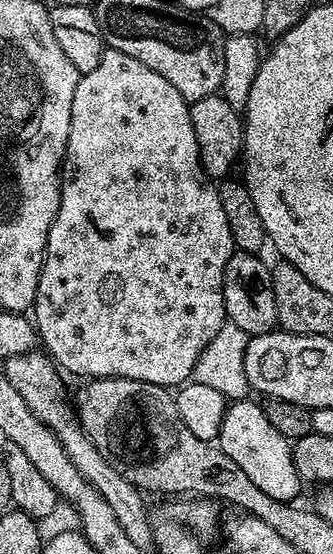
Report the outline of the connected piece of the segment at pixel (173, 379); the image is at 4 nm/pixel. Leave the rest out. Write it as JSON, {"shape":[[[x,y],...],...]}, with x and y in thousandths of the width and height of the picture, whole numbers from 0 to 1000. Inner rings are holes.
{"shape":[[[327,87],[309,88],[300,101],[300,116],[288,116],[288,123],[276,123],[276,130],[243,135],[228,152],[228,173],[216,173],[216,224],[204,238],[204,260],[198,262],[198,289],[186,294],[186,352],[180,354],[180,375],[168,383],[168,397],[156,404],[156,412],[144,419],[144,440],[138,442],[138,460],[126,471],[126,496],[114,507],[114,525],[102,536],[96,554],[96,579],[114,592],[114,606],[123,623],[132,626],[135,637],[159,648],[165,655],[201,675],[237,675],[246,686],[276,682],[393,682],[396,686],[432,686],[444,693],[468,693],[502,700],[535,700],[550,695],[580,677],[583,661],[595,655],[601,635],[613,635],[613,628],[625,628],[625,621],[649,606],[649,599],[661,599],[661,592],[676,588],[685,576],[679,558],[673,556],[673,527],[667,514],[673,513],[673,484],[685,477],[691,460],[703,457],[709,446],[697,433],[697,419],[685,412],[685,390],[673,390],[673,375],[655,359],[652,341],[637,334],[634,323],[622,321],[607,309],[607,291],[601,289],[601,274],[589,260],[589,238],[577,238],[577,209],[571,208],[571,186],[559,182],[553,173],[541,173],[541,166],[529,166],[529,159],[517,159],[517,152],[505,152],[505,144],[492,144],[492,137],[480,137],[480,130],[456,130],[456,123],[444,123],[444,116],[420,116],[420,108],[396,108],[396,101],[384,101],[357,90]]]}

